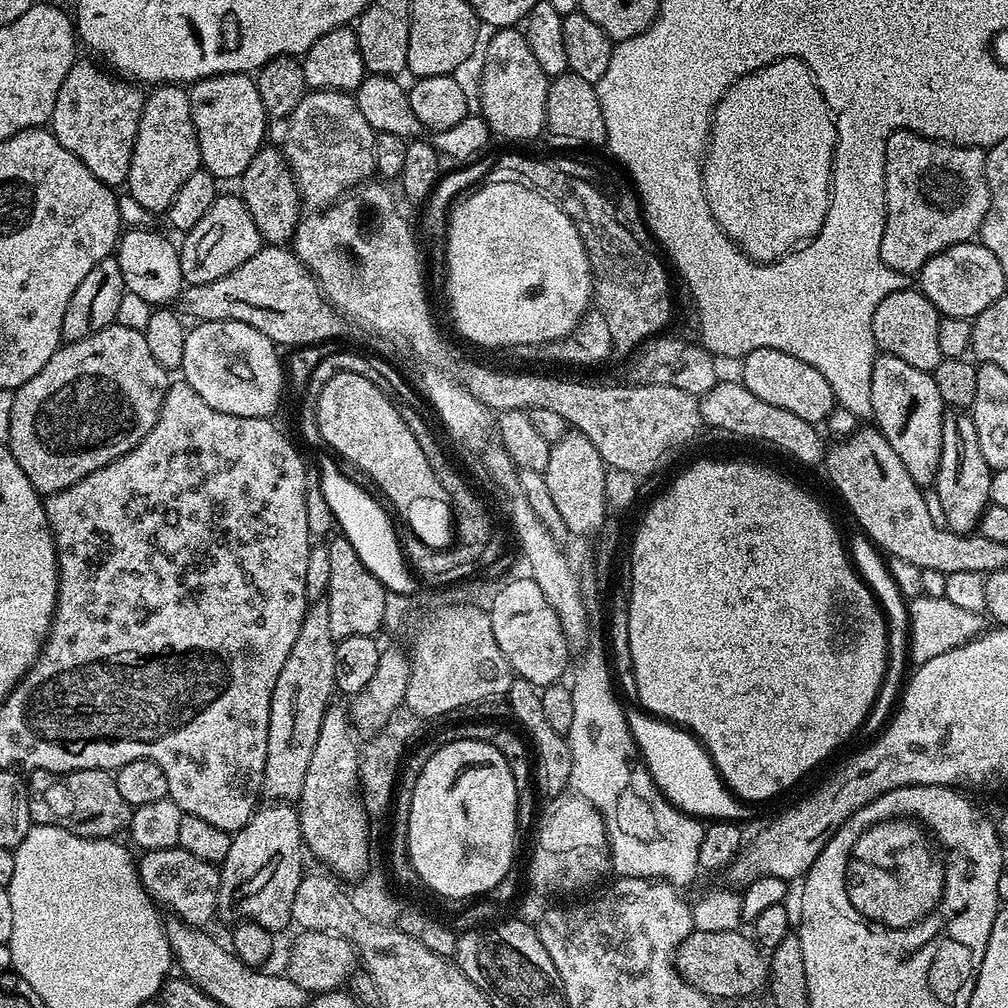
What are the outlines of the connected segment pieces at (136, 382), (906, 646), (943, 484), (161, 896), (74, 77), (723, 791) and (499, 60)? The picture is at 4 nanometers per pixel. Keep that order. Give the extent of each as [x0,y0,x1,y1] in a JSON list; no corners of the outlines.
[[6,324,170,494],[848,532,911,734],[934,410,993,533],[138,846,220,922],[50,62,146,186],[625,706,749,821],[479,27,550,140]]

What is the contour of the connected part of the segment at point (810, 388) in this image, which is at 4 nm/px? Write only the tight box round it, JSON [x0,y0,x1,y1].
[739,350,837,426]

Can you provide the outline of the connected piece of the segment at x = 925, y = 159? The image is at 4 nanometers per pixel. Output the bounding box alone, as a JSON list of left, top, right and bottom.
[880,132,990,274]

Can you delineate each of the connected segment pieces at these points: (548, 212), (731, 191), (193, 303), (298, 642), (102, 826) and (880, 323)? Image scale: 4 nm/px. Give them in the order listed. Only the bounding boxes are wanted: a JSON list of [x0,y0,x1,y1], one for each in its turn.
[[446,185,594,348],[704,56,836,264],[178,246,346,349],[262,601,336,802],[28,768,132,838],[872,286,942,372]]

